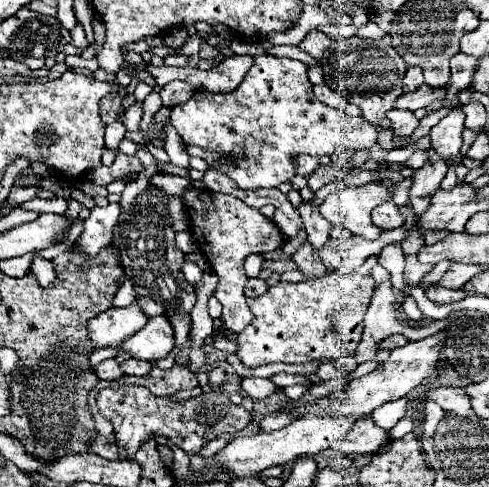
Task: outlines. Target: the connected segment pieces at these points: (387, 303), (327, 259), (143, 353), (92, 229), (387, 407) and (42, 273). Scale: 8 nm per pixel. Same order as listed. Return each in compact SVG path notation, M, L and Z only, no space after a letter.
M381 283L375 289L373 301L365 315L365 329L359 347L355 349L357 363L365 363L367 357L375 357L379 351L379 343L387 339L389 335L405 335L409 341L417 341L442 331L455 317L449 316L443 320L433 321L427 326L411 327L403 323L403 317L399 315L395 307L395 291L393 285Z
M401 227L401 229L393 229L393 231L383 231L373 241L355 237L355 235L345 241L331 239L331 243L327 243L327 247L315 249L315 255L319 255L321 263L327 269L347 275L347 273L355 271L359 265L363 265L365 259L369 259L373 255L379 257L387 245L401 245L405 237L407 237L407 229Z
M165 315L149 317L147 325L141 331L123 341L123 347L135 359L145 359L145 361L163 359L175 347L173 327Z
M109 203L105 207L93 207L91 215L85 221L85 231L83 235L77 239L79 249L93 259L103 247L107 247L111 243L111 229L117 223L117 217L121 213L121 205L119 203Z
M399 399L399 401L389 401L381 407L377 407L373 413L371 413L371 419L377 427L389 431L391 427L395 427L395 423L405 415L405 409L407 409L407 399Z
M35 257L29 271L35 273L37 281L39 281L43 287L47 287L47 285L51 285L51 283L55 281L55 269L53 269L53 263L47 261L47 259L43 259L43 257Z

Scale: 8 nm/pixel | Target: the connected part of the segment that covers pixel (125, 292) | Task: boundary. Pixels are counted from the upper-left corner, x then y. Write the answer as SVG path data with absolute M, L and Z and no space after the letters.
M125 279L125 281L123 281L123 285L121 285L121 289L119 289L119 291L117 291L117 295L115 295L115 303L113 303L113 305L123 307L123 305L133 303L133 301L135 301L133 285L131 285L131 281L129 281L129 279Z

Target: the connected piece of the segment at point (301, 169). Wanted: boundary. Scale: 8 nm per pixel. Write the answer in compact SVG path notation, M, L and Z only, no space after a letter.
M299 155L299 159L295 159L295 169L297 169L297 175L303 175L303 177L309 177L315 167L317 167L317 159L313 157L307 157L307 155Z

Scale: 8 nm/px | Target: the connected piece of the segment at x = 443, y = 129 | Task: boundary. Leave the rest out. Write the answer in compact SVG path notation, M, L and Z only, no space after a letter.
M457 103L451 105L449 113L431 129L431 143L439 155L443 157L459 155L459 149L463 145L463 137L461 137L463 121L465 121L465 113Z

